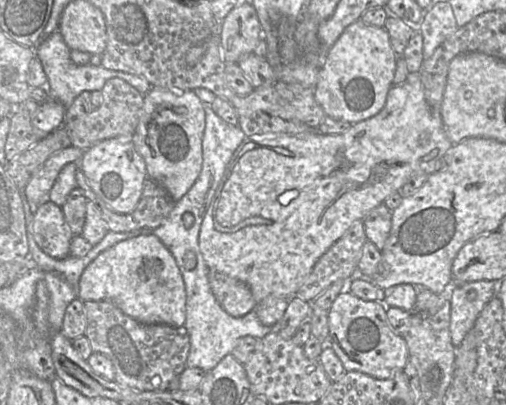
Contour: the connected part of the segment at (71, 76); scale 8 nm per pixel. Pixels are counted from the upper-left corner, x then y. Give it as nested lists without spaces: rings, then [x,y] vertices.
[[[56,30],[33,49],[35,57],[42,64],[43,70],[47,76],[47,86],[49,98],[59,101],[66,109],[73,100],[83,91],[101,91],[105,83],[111,78],[120,78],[135,87],[140,93],[146,94],[152,88],[152,85],[142,76],[133,75],[122,71],[109,70],[99,65],[78,66],[70,58],[71,49],[65,43],[61,33]]]

